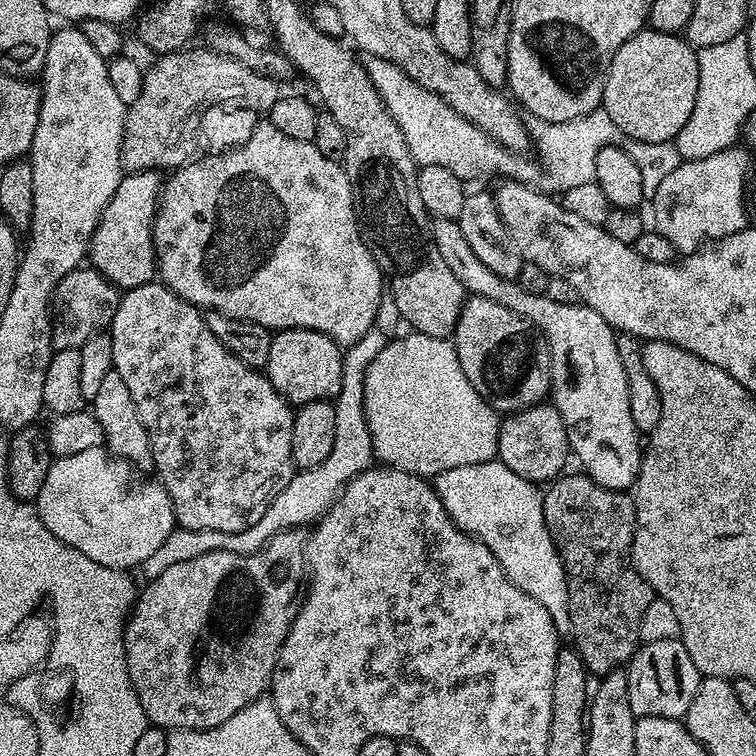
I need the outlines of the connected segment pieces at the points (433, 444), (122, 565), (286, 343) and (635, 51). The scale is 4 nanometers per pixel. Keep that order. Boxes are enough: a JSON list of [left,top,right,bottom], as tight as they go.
[[364,331,501,478],[36,447,177,570],[266,328,344,406],[602,30,698,142]]

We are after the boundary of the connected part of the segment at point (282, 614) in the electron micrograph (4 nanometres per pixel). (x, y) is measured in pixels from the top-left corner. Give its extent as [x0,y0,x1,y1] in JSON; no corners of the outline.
[124,528,306,732]

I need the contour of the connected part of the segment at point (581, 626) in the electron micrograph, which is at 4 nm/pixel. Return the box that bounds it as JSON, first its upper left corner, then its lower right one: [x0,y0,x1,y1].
[544,475,654,678]

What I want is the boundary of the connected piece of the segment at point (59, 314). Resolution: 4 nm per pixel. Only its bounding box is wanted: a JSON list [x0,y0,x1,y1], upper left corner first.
[51,266,121,351]

